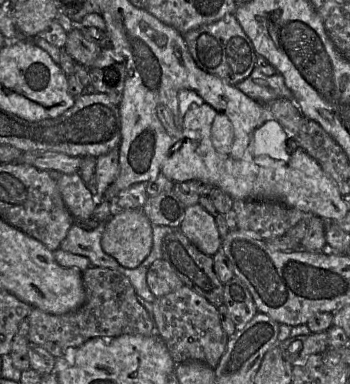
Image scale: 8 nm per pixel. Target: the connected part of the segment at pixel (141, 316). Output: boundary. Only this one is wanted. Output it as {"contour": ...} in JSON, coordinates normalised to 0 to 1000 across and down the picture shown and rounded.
{"contour":[[[254,695],[234,708],[243,789],[214,810],[151,820],[94,802],[80,823],[83,891],[100,893],[166,932],[194,909],[229,904],[274,878],[349,872],[429,875],[443,867],[443,844],[411,794],[400,789],[371,729],[340,706],[291,695]]]}

